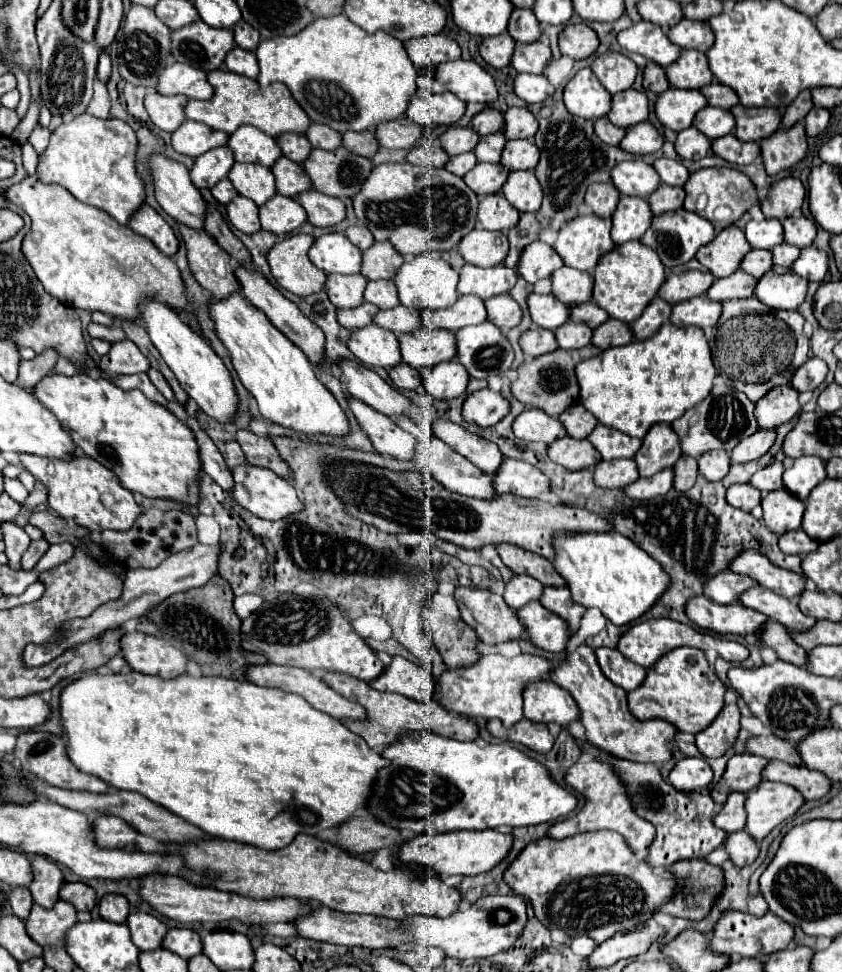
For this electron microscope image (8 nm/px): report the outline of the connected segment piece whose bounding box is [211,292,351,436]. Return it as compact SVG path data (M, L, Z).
M243 294L227 300L211 302L211 318L215 330L231 354L233 366L243 386L253 394L263 418L291 428L305 436L347 436L351 434L347 414L341 410L333 394L317 380L305 354L277 332L263 312L257 312Z

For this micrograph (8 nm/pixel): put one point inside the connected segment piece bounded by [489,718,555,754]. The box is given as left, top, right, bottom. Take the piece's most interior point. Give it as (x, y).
(537, 737)

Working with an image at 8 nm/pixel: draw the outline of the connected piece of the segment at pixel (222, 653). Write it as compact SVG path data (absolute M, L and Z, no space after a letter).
M217 574L209 584L179 592L169 596L165 602L157 604L149 616L155 622L165 638L187 652L203 670L203 676L221 676L245 680L249 666L267 664L267 658L261 654L245 652L241 646L241 620L233 610L233 592L231 586Z

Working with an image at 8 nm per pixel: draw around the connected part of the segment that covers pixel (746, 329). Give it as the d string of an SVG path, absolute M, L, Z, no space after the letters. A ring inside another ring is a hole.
M751 296L743 300L725 300L721 304L721 322L729 322L729 326L721 330L721 340L715 338L715 366L719 366L719 370L731 380L731 386L743 390L751 402L757 402L773 386L789 384L791 374L807 360L809 338L805 336L803 328L799 330L801 342L799 346L795 346L793 330L785 326L785 322L779 320L775 314L771 314L771 310L757 298ZM745 336L749 336L749 340L745 340Z

